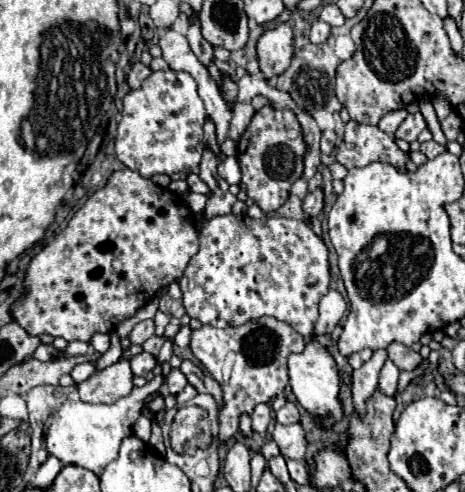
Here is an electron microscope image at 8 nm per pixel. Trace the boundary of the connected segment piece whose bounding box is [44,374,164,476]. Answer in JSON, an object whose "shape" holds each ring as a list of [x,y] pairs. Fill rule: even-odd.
{"shape":[[[158,374],[152,382],[142,388],[132,388],[132,392],[114,404],[88,404],[88,402],[70,402],[66,400],[60,408],[50,416],[48,432],[46,432],[46,452],[56,456],[64,466],[76,464],[86,470],[92,470],[96,476],[102,476],[106,464],[118,458],[120,442],[132,434],[132,426],[142,414],[144,400],[158,392],[164,384],[164,376]]]}

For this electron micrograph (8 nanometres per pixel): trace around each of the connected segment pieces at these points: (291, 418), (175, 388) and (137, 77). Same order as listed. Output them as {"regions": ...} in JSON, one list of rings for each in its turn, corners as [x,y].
{"regions":[[[[286,402],[278,412],[276,412],[276,420],[280,424],[292,424],[292,422],[300,422],[300,414],[298,414],[298,408],[296,404],[292,402]]],[[[174,368],[174,370],[170,370],[170,374],[166,378],[166,384],[168,384],[170,394],[180,394],[188,382],[186,382],[186,376],[178,368]]],[[[136,62],[132,68],[130,68],[130,72],[128,72],[128,84],[130,84],[130,88],[134,90],[134,88],[140,88],[140,84],[148,78],[152,74],[152,70],[148,68],[148,66],[144,66],[142,62]]]]}

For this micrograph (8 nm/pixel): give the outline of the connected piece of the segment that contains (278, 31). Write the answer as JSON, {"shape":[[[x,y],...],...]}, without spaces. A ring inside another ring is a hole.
{"shape":[[[280,24],[274,30],[268,30],[258,40],[258,64],[264,78],[280,76],[292,60],[292,28],[288,24]]]}

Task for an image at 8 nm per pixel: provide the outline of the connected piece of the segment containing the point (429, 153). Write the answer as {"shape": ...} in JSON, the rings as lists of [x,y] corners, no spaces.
{"shape":[[[430,140],[430,142],[424,142],[424,144],[420,146],[420,150],[422,150],[422,154],[424,154],[428,160],[432,160],[432,158],[436,158],[438,154],[446,152],[446,146],[442,146],[442,144]]]}

